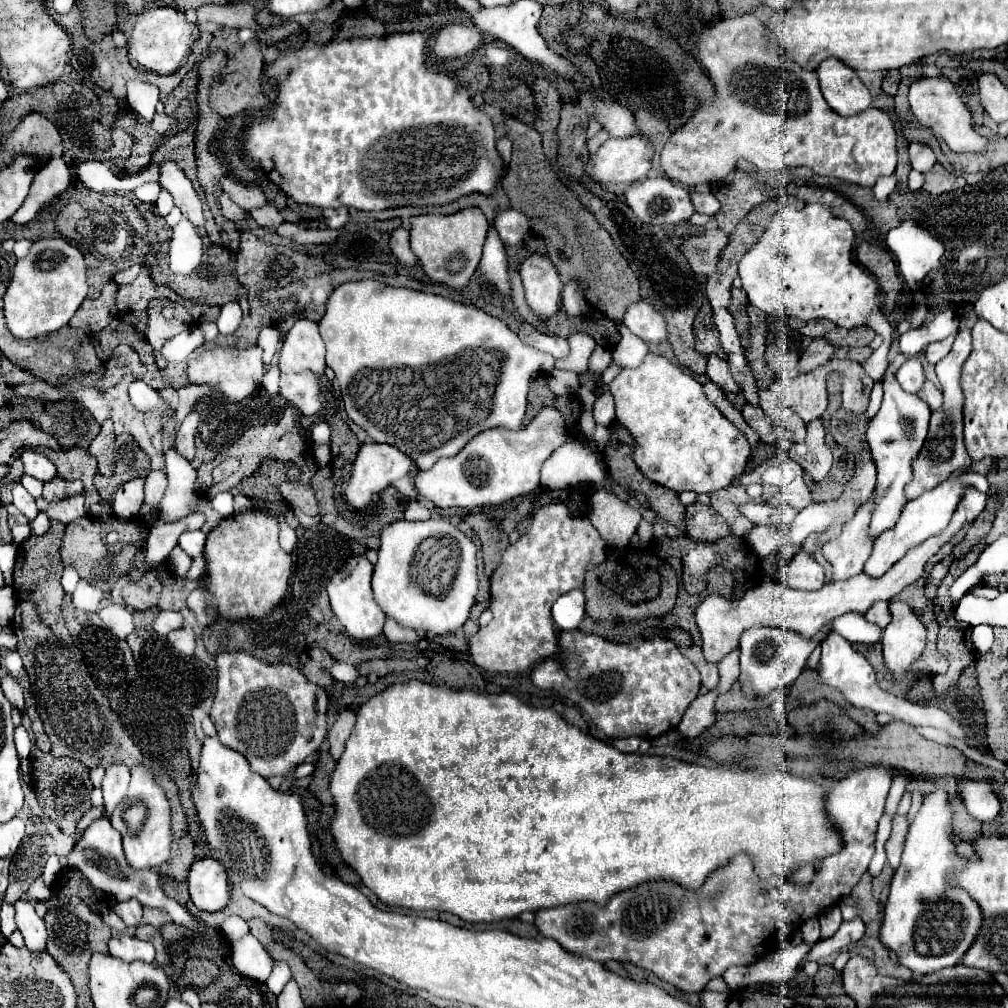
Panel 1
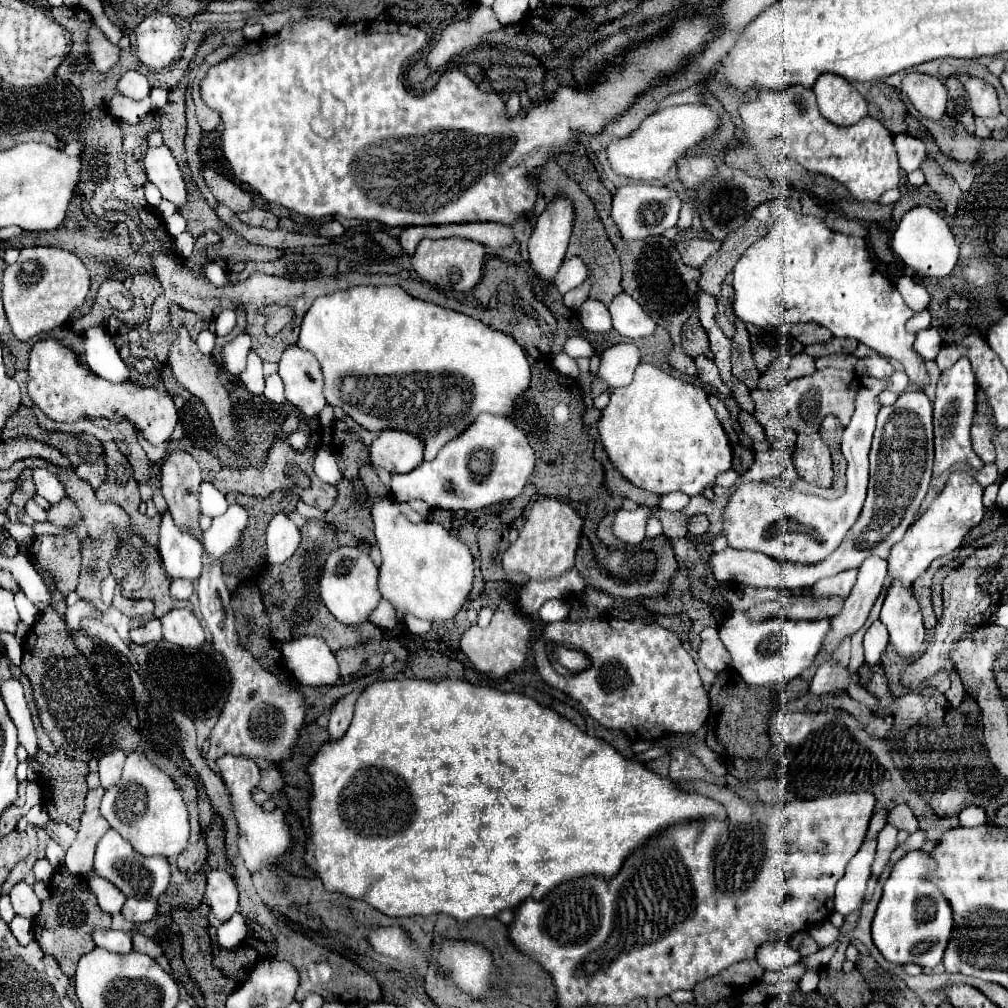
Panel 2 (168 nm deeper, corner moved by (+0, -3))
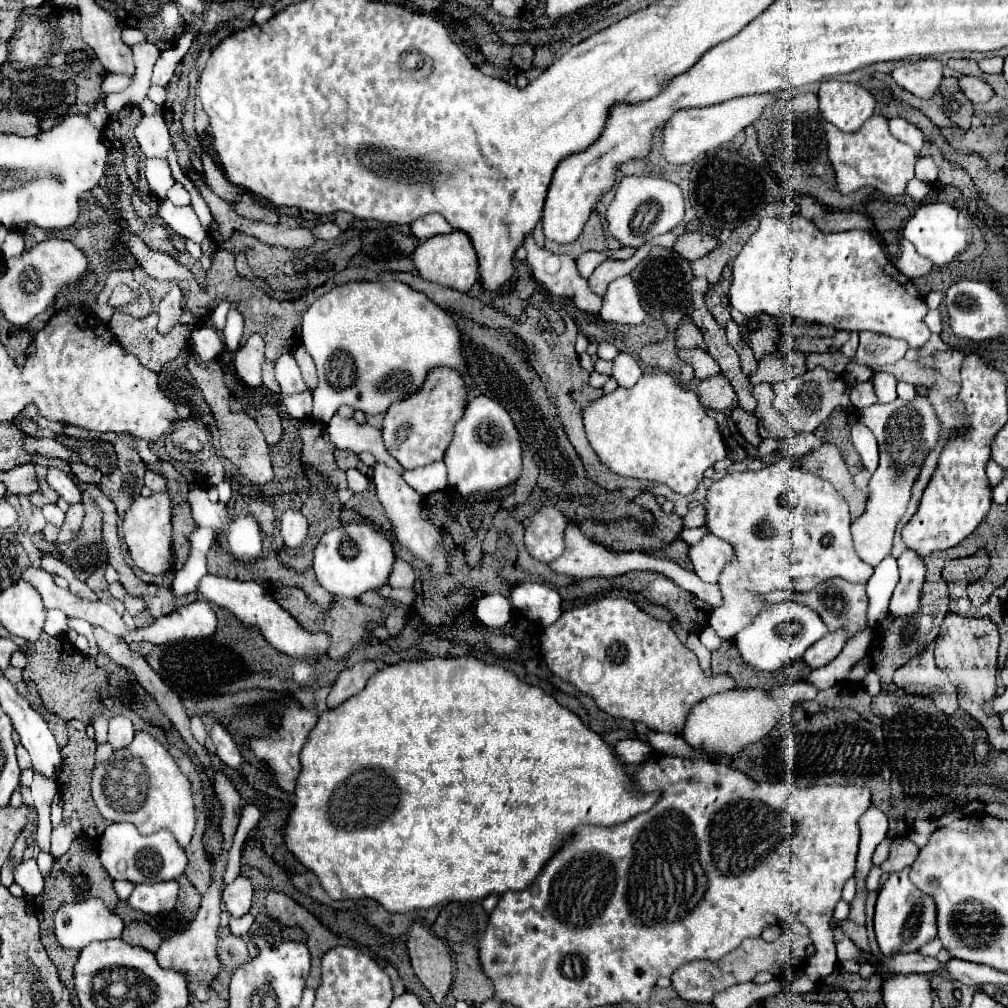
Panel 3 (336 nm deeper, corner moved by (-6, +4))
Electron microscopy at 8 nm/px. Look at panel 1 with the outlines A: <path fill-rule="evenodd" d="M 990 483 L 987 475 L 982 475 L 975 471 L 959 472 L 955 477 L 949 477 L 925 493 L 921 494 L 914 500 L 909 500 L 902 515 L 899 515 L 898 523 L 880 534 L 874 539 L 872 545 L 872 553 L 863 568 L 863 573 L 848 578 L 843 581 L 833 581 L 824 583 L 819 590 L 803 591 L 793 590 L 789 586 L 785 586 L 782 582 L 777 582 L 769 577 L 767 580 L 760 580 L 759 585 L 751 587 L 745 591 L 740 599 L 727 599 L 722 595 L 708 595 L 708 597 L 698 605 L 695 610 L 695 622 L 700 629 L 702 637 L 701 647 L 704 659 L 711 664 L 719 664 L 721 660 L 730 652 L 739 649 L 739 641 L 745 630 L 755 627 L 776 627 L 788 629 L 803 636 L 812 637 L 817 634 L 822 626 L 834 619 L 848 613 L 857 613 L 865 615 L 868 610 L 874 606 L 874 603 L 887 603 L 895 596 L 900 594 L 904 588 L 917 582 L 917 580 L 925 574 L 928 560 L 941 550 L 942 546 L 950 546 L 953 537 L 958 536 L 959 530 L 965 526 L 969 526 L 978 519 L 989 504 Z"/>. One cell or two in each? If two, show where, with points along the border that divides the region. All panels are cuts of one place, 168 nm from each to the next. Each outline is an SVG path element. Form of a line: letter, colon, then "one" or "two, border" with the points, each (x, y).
A: two, border (988, 494), (968, 486), (943, 530), (911, 547), (881, 576), (872, 577), (863, 573)

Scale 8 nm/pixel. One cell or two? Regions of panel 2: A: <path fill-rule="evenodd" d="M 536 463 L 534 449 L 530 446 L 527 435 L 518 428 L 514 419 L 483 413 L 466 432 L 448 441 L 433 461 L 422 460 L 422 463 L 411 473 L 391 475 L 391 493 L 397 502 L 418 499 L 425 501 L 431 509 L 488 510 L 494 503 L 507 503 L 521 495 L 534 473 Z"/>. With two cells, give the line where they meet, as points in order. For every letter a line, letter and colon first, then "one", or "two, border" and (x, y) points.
A: one

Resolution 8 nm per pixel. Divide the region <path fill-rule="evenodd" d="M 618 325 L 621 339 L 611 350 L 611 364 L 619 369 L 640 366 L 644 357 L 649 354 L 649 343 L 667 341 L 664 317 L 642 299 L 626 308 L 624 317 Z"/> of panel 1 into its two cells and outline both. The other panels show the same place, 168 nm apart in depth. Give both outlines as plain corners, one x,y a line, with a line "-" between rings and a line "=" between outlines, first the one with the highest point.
640,300
626,308
622,325
636,337
649,343
658,344
667,341
667,328
664,317
650,303
=
622,323
618,324
621,335
618,344
612,352
612,363
619,369
635,368
642,364
644,357
649,354
649,345
646,341
636,337

